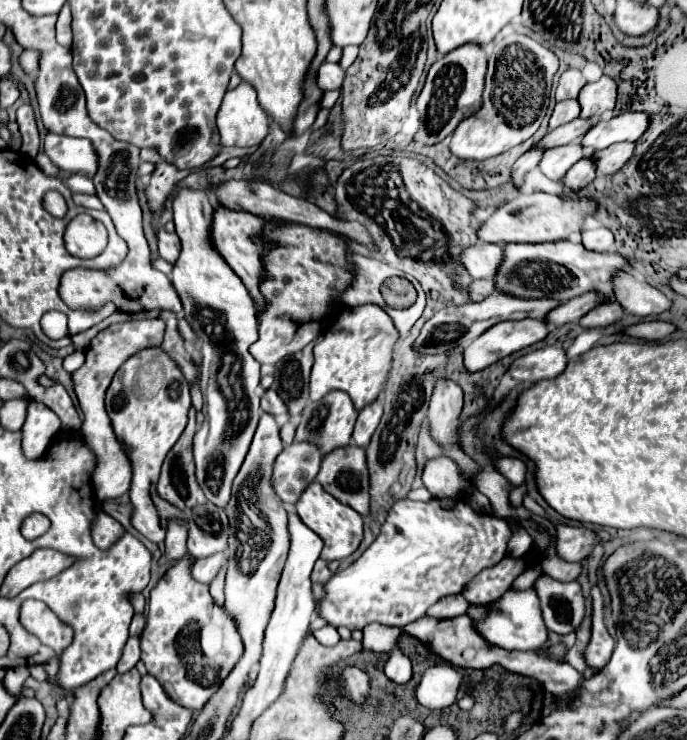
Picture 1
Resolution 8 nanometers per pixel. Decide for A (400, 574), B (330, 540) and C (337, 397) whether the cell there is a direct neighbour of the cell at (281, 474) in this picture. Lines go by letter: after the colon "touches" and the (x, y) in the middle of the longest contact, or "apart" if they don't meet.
A: apart
B: touches (302, 492)
C: touches (311, 441)

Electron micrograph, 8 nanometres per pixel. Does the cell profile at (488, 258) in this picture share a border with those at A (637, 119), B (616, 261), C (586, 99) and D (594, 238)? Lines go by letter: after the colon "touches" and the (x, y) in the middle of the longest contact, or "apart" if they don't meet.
A: apart
B: touches (499, 262)
C: apart
D: apart

